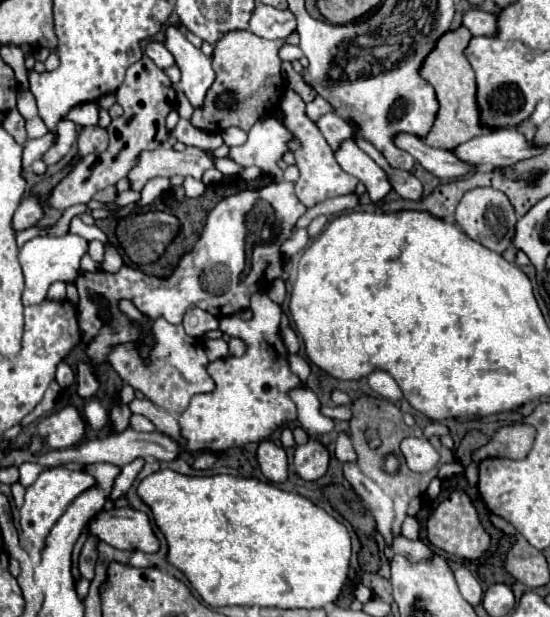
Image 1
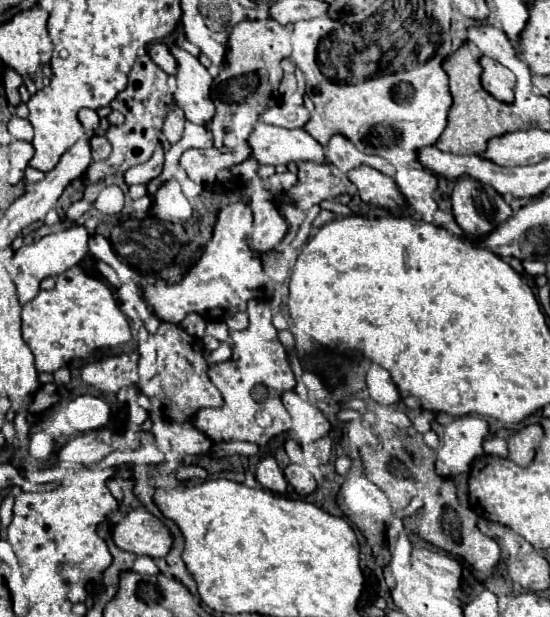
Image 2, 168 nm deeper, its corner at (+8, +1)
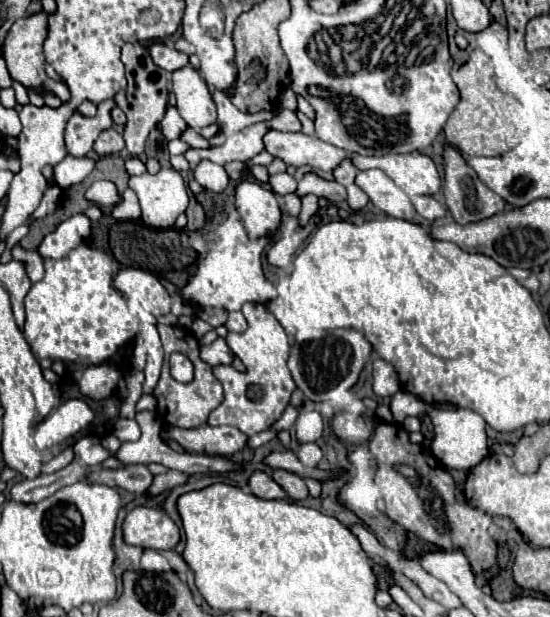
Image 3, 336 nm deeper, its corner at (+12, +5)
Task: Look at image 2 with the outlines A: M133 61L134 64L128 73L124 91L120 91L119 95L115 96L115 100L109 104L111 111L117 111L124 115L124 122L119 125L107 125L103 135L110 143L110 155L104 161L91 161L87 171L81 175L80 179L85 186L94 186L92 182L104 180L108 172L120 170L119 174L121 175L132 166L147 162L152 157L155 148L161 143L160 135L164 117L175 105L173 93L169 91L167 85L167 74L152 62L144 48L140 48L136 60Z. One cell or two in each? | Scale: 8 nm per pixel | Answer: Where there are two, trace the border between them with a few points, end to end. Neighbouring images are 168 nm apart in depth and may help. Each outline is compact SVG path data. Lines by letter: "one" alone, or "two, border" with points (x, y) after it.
A: one

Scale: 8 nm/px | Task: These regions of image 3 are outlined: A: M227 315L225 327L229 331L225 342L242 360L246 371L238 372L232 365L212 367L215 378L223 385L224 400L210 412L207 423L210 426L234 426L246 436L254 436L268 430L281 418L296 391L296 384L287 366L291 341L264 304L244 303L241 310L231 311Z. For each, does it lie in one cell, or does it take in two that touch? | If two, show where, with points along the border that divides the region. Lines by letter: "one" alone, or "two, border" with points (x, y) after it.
A: two, border (241, 310), (247, 326), (243, 331), (228, 331)

